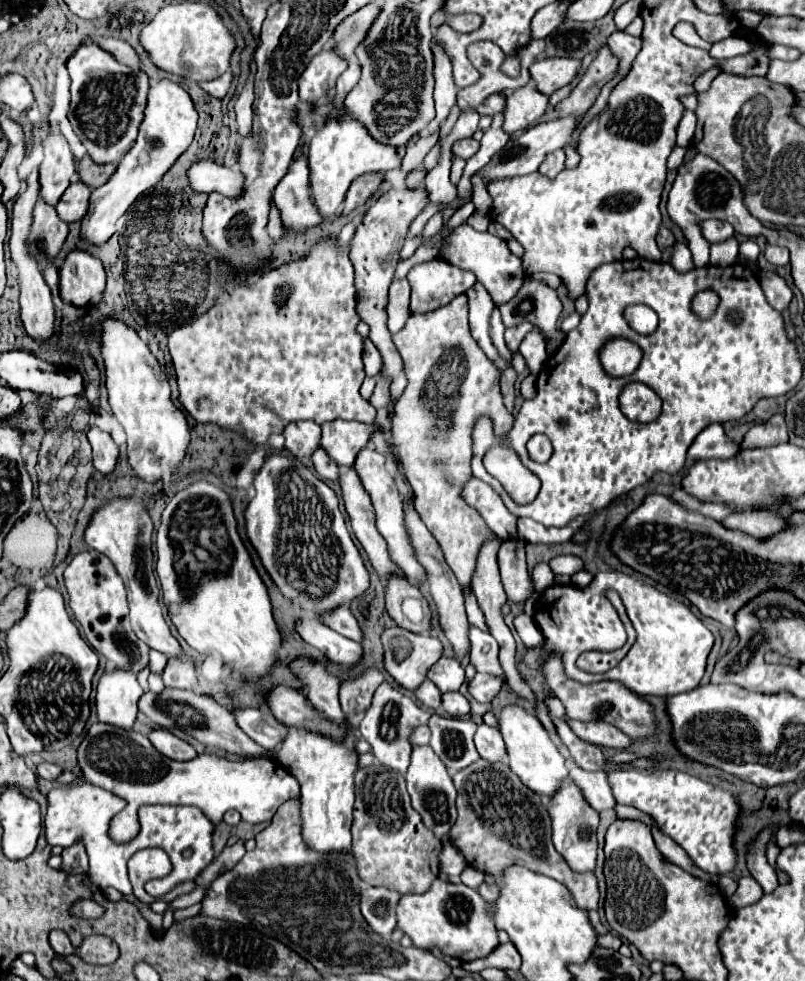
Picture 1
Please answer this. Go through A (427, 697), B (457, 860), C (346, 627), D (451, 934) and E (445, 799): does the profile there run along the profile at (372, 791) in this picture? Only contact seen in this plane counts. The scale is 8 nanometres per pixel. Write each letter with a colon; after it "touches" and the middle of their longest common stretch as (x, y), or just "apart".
A: apart
B: touches (439, 857)
C: apart
D: touches (422, 892)
E: touches (417, 811)

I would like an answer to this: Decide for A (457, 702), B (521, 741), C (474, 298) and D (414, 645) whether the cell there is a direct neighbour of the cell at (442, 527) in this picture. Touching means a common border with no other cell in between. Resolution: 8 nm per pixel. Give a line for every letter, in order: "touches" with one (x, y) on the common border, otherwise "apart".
A: apart
B: apart
C: touches (475, 339)
D: apart

